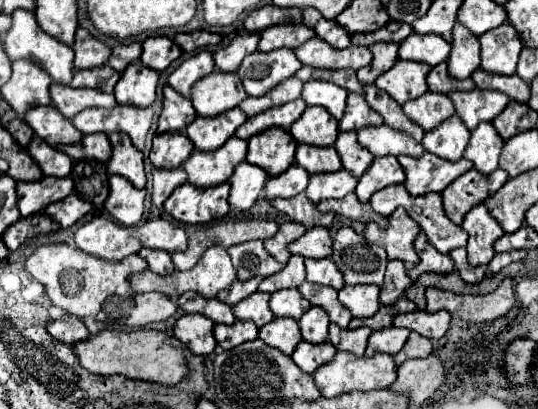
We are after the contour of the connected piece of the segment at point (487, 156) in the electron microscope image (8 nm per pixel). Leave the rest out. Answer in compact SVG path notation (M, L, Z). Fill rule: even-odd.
M481 122L473 132L469 146L463 152L463 158L475 164L475 170L481 174L491 174L497 168L499 154L503 148L503 140L491 126L491 122Z

